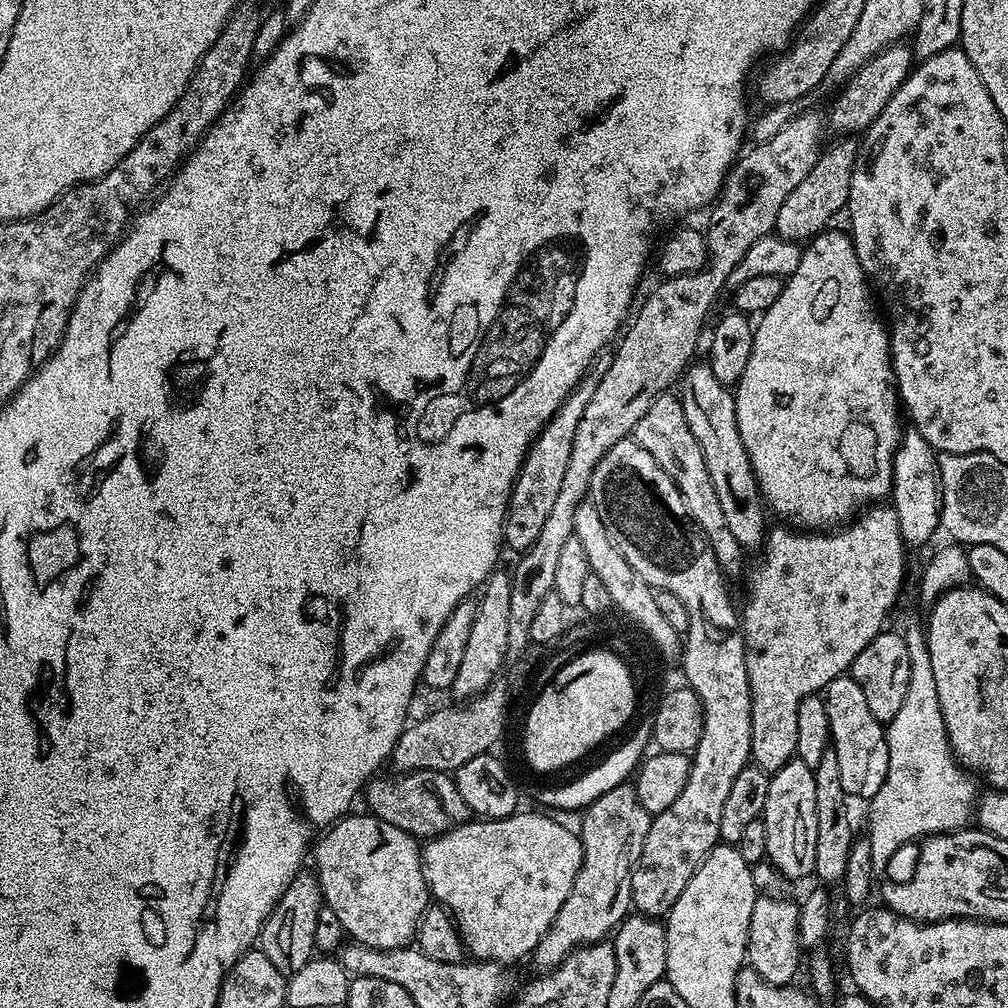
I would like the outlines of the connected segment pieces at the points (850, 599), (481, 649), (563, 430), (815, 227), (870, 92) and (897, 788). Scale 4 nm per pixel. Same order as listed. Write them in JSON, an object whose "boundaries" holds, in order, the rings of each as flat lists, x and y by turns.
{"boundaries":[[[890,506,869,507,839,530,780,527,784,528,776,528,773,532,771,529,767,533,762,549,764,557,748,576,744,608,742,604,746,674,752,695,750,760,755,767,769,774,786,766,796,756,798,706,802,706,802,698,823,693,835,676,845,675,854,658,858,658,885,627,884,619,895,606,904,584,906,551,898,514]],[[503,570,493,572,482,585,482,591,478,596,478,607,474,614,474,626,470,626,470,642,466,642,466,651,462,653,462,662,458,665,450,689,451,695,454,694,460,699,457,701,467,702,473,696,479,696,481,692,487,690,492,681,501,675,500,667,503,666,504,660,509,659,511,585,511,575]],[[585,378,577,384,575,390,564,399,564,404,554,415,552,421,536,435,536,441,528,447,520,473,512,483,512,493,508,499,508,513,504,516,504,544,512,547,516,554,524,552,542,534,542,525,558,498,558,490,562,487,562,478,566,474,566,466,570,466,570,452,574,450,574,432,578,430,578,422,582,422,582,410,586,410,586,402,596,389,596,380]],[[840,138,837,144,832,144,823,149,817,156,810,174,794,186,790,198,782,202,782,210,778,210,776,219,775,235,781,236,783,240,794,240,807,242,819,232,825,231,832,220,835,212,845,211,850,198,850,178,856,165,856,154,858,144,852,138]],[[899,42,882,49,875,57,868,60,855,73,848,77,846,83,839,89,840,97,832,106,832,113,826,116,826,124,836,134,863,133,886,110,886,102,896,93,896,88,908,77,914,67,914,52,907,43]],[[908,624,902,628,902,635,910,650,910,686,898,714,886,726,890,754,886,782,882,782,882,790,870,797,872,805,868,808,866,838,877,870,884,870,892,855,911,840,916,842,940,832,959,832,969,827,978,803,977,781,973,773,958,763,948,741,925,629]]]}

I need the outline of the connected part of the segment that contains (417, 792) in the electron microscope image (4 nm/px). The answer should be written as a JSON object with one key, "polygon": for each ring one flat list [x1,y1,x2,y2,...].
{"polygon":[[418,770,400,772,396,776,384,775,377,775,366,785,367,811,382,822,390,822,390,826,398,826,398,830,417,838,441,836,457,824,468,823,469,808,459,793,455,779,449,773]]}

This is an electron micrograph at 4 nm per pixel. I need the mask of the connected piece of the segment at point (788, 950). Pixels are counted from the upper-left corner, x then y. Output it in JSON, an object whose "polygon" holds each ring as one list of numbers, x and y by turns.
{"polygon":[[760,894,750,913,747,967,752,968,767,984,791,985,796,971,802,968,802,949,798,934,799,903,794,899,783,900,780,894]]}

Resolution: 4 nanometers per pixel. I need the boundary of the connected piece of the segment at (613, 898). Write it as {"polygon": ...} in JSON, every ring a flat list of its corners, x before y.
{"polygon":[[631,783,614,786,591,805,583,809,584,821,578,827,580,844,584,847,582,866,574,886,562,902,562,910,530,953,530,961,537,973,551,972,576,948,603,941,632,908,632,870,642,854,646,834,652,825,653,813,638,802,638,794]]}

